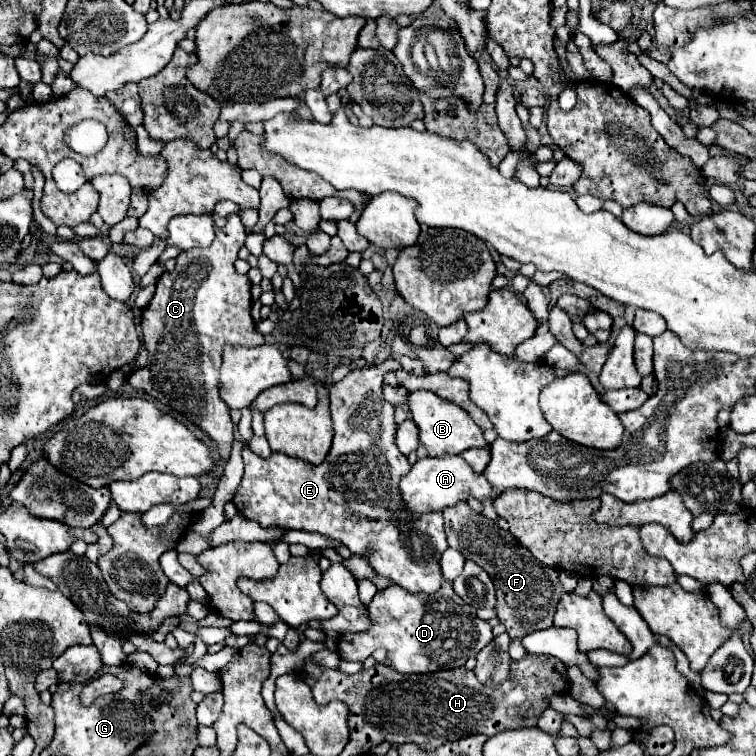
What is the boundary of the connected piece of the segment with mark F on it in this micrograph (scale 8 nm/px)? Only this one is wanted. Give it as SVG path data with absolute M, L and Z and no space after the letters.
M458 503L442 511L446 521L446 537L452 549L458 549L466 559L478 563L494 581L496 587L496 611L500 623L512 639L520 639L532 631L548 629L560 597L566 593L554 567L542 565L510 531L500 529L492 519L476 513L468 503Z

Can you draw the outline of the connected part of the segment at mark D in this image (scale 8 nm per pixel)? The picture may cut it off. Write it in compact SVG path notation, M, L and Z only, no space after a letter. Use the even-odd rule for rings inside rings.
M444 581L436 595L408 593L398 585L390 585L374 595L368 605L370 629L362 633L340 635L338 651L344 661L362 663L376 649L388 651L388 665L400 673L436 673L440 669L464 667L470 657L488 645L494 637L488 621L476 617L476 609L464 603L454 591L450 581Z

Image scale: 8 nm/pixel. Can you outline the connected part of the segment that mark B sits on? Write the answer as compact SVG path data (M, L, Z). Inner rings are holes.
M416 391L410 393L410 413L420 429L420 441L428 449L430 457L442 457L442 455L458 455L472 447L486 447L486 439L482 435L482 429L476 427L476 423L470 419L470 415L458 407L456 403L438 397L432 391Z

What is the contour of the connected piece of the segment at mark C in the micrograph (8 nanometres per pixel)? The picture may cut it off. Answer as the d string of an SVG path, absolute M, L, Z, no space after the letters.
M236 213L226 217L226 225L216 227L216 239L206 249L188 249L176 257L174 271L166 271L158 283L152 301L142 313L142 341L150 351L150 363L144 369L136 369L130 373L128 383L134 389L146 391L156 401L168 405L170 409L186 415L192 423L196 423L202 431L206 431L220 447L220 455L224 459L230 457L230 447L234 441L234 423L230 421L228 407L218 395L218 369L222 363L224 347L258 347L264 343L264 337L256 331L254 319L250 315L250 279L240 275L234 269L234 261L238 259L238 251L244 245L246 229Z

